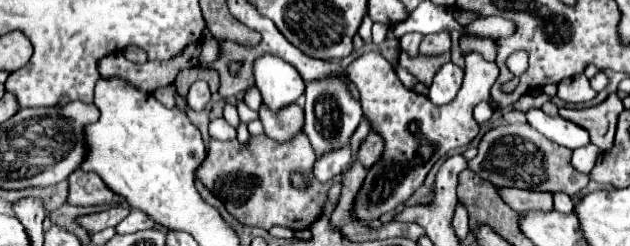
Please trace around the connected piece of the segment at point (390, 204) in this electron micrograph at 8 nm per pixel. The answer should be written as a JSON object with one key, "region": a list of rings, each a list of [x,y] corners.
{"region":[[[370,50],[348,66],[350,78],[360,92],[362,110],[370,118],[372,128],[384,140],[382,156],[368,170],[362,190],[358,190],[358,198],[354,198],[356,222],[370,224],[382,214],[402,208],[422,186],[426,174],[438,158],[446,156],[454,148],[470,144],[478,136],[480,126],[474,120],[472,110],[478,102],[486,102],[490,98],[490,86],[498,78],[498,66],[494,62],[486,62],[478,52],[464,54],[464,60],[464,84],[454,102],[446,106],[434,106],[424,94],[404,88],[390,62],[380,52]]]}

